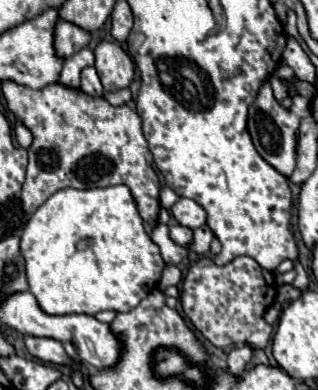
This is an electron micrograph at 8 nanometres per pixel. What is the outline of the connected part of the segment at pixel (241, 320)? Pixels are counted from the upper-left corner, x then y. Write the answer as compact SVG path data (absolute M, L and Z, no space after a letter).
M204 256L198 258L184 278L180 292L184 314L190 318L194 328L218 348L244 344L252 348L264 348L272 334L272 326L264 320L264 314L274 298L274 274L264 272L264 268L248 256L238 256L226 266L216 266Z

